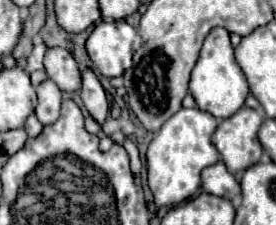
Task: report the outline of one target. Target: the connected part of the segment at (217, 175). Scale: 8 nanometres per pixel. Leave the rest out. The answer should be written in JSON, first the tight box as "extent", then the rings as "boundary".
{"extent":[202,163,240,199],"boundary":[[[224,163],[210,165],[202,171],[202,189],[210,195],[218,195],[224,199],[234,199],[240,195],[240,185],[232,173],[228,173]]]}

